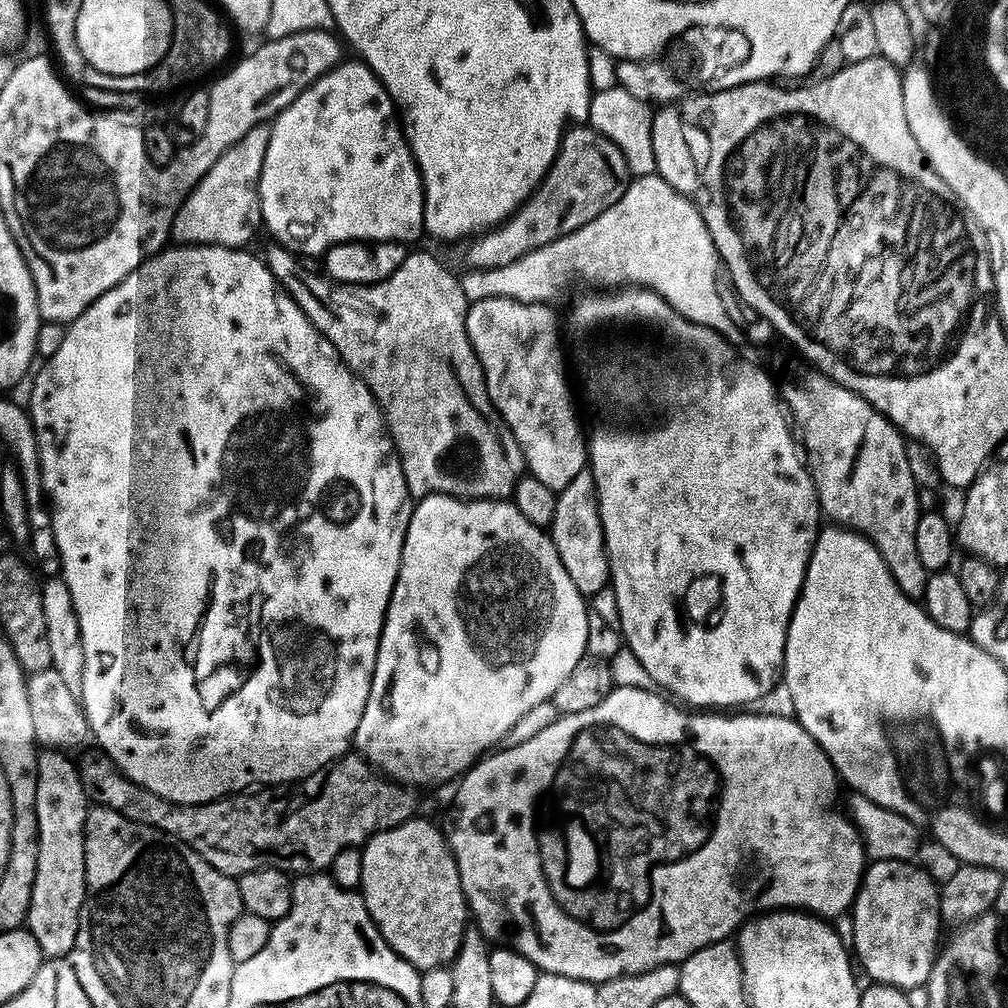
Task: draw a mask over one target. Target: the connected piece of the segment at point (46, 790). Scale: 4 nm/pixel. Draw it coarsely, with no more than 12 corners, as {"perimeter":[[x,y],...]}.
{"perimeter":[[38,751],[38,870],[26,927],[74,946],[90,801],[77,761]]}

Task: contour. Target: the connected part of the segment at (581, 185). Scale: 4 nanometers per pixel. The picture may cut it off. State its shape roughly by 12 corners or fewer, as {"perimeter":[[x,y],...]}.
{"perimeter":[[569,127],[543,182],[463,245],[510,266],[610,210],[633,175],[622,150]]}

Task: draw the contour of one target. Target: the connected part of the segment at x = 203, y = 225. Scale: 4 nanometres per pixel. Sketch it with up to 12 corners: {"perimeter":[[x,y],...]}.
{"perimeter":[[272,129],[242,134],[172,223],[177,245],[244,248],[261,231]]}

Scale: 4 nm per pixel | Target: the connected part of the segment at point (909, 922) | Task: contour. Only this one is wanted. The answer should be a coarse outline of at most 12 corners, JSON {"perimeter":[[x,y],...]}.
{"perimeter":[[871,861],[850,909],[869,981],[927,985],[942,940],[938,884]]}

